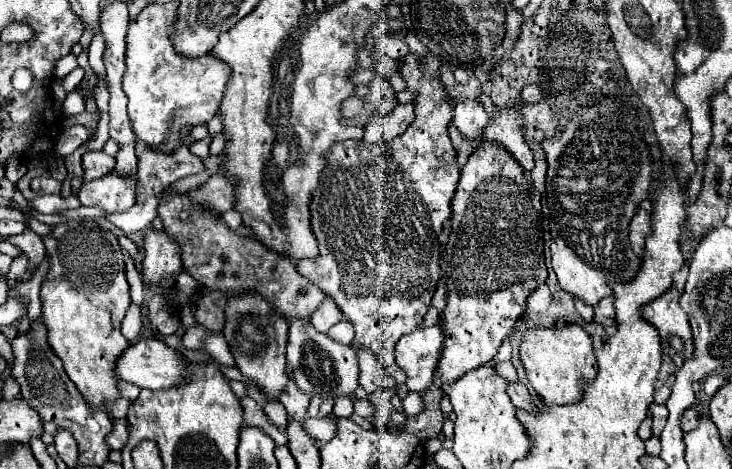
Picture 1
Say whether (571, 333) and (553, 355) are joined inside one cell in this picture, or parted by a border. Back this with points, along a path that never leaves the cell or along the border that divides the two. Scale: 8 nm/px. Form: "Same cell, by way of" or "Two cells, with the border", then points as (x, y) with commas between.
Same cell, by way of (565, 349)

